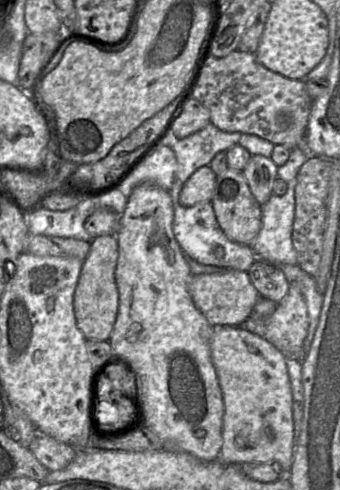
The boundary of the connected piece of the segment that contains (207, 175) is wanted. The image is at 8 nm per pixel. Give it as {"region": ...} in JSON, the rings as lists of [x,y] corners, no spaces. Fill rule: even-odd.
{"region":[[[210,165],[197,169],[186,181],[180,194],[180,202],[186,207],[200,202],[211,202],[217,176]]]}

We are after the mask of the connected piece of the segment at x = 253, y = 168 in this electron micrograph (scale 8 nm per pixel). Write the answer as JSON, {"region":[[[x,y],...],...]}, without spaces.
{"region":[[[251,155],[250,160],[246,164],[243,173],[249,188],[262,206],[273,194],[273,184],[277,178],[277,165],[262,155]]]}

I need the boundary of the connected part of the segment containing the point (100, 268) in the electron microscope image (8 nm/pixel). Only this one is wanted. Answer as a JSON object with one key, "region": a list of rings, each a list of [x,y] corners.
{"region":[[[116,235],[98,236],[90,246],[90,253],[84,261],[74,293],[75,318],[86,340],[109,341],[119,306],[119,291],[115,280],[119,258],[118,239]]]}

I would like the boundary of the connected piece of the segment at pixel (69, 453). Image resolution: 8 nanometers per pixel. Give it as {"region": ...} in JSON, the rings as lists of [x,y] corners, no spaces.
{"region":[[[43,433],[35,435],[29,449],[48,471],[58,471],[66,468],[76,454],[76,449],[69,444],[60,442]]]}

